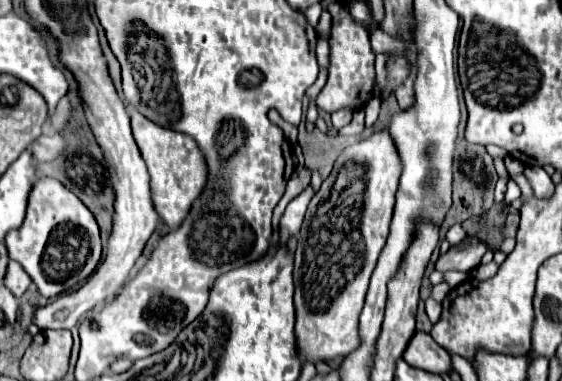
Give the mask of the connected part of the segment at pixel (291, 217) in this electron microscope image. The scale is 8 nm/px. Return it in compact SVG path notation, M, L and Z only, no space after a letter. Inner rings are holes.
M309 184L297 198L293 198L289 204L287 204L287 210L281 218L281 230L279 230L279 244L285 246L289 242L291 236L299 234L299 228L301 228L301 222L303 222L303 216L305 216L305 210L311 202L311 198L315 196L315 190L313 186Z

